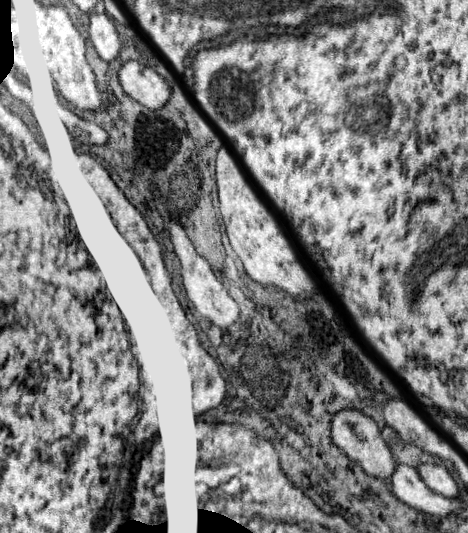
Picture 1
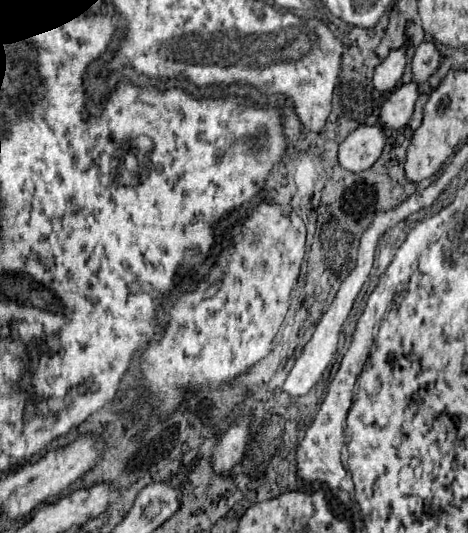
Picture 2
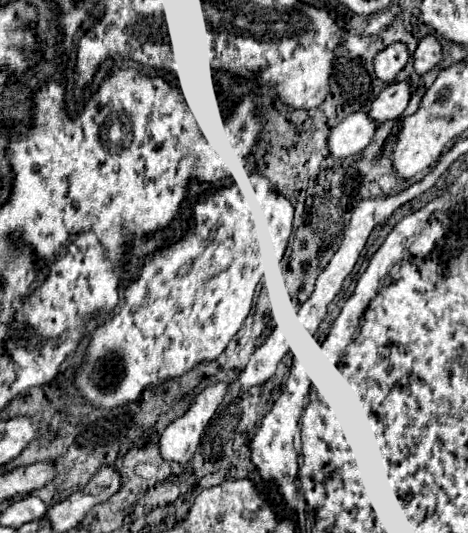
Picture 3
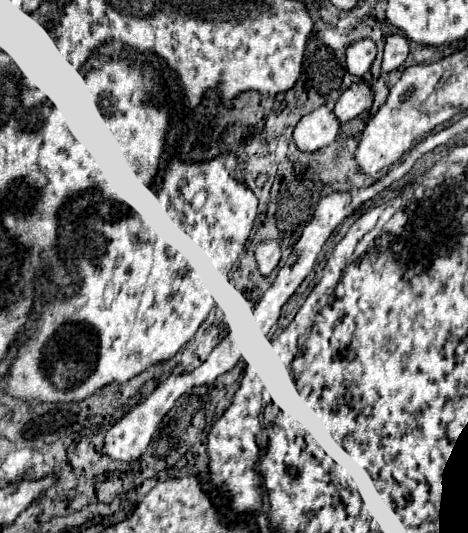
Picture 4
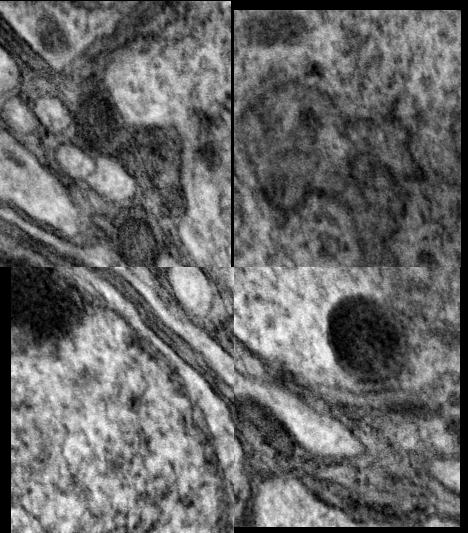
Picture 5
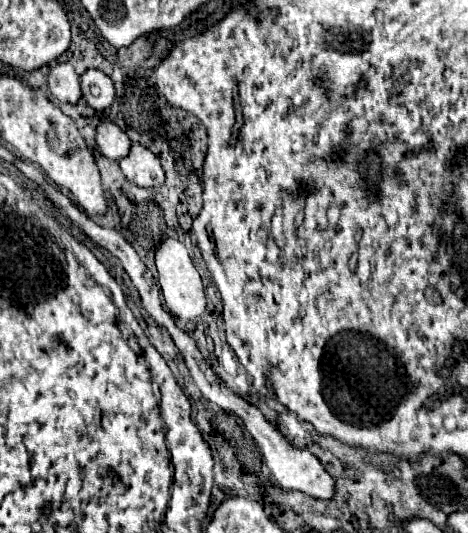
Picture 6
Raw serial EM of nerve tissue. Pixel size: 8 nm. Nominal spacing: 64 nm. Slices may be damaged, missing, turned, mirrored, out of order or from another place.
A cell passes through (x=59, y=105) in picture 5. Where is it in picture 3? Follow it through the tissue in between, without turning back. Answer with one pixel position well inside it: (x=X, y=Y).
(x=388, y=64)

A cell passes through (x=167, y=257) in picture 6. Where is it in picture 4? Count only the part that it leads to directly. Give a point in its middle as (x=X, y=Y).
(x=267, y=256)

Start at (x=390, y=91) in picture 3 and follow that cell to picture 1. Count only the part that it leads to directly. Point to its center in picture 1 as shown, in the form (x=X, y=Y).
(x=104, y=39)

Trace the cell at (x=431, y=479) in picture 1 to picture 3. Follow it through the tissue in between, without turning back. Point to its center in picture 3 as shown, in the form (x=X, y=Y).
(x=25, y=511)

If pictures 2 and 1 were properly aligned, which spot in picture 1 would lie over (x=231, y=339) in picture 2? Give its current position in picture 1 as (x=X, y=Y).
(x=294, y=274)

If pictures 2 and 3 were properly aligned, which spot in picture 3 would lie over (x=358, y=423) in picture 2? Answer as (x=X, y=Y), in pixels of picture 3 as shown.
(x=318, y=409)

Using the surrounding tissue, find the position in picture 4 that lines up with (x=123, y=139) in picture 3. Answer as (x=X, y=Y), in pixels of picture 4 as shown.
(x=114, y=107)

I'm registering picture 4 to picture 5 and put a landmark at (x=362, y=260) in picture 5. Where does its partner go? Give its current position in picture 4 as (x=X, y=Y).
(x=54, y=265)

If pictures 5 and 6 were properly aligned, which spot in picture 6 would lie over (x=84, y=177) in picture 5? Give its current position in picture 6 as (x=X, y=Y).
(x=110, y=148)

